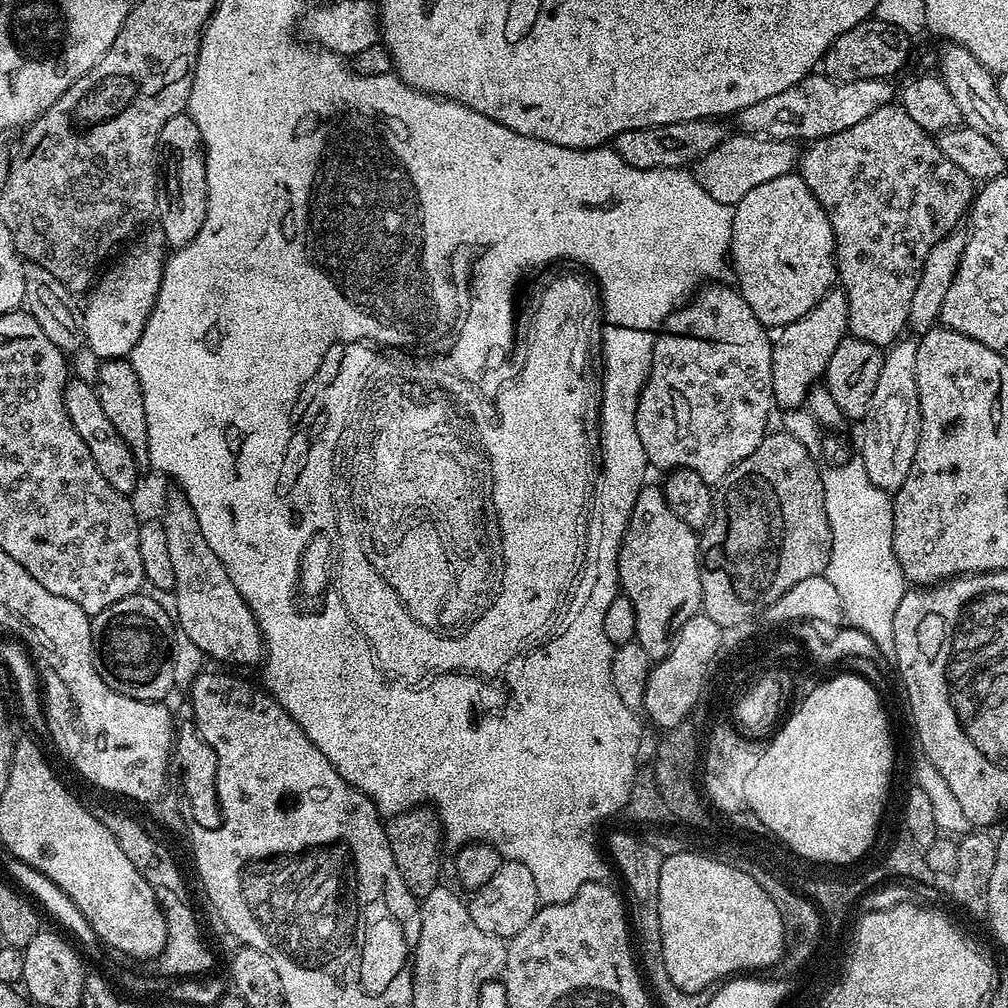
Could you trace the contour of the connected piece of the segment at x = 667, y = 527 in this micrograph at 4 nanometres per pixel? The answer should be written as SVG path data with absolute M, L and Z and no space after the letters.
M646 486L638 494L638 502L634 502L634 510L630 514L630 522L626 534L620 543L618 558L618 574L623 595L630 598L636 614L635 643L646 650L646 654L654 662L666 658L670 654L672 642L690 618L698 615L702 608L702 578L700 577L700 541L697 529L686 526L664 497L663 487Z

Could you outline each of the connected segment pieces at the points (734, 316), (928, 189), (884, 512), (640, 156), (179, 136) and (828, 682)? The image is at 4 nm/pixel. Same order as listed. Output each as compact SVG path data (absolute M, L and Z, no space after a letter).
M720 282L709 283L669 314L652 348L652 368L636 407L638 438L642 438L642 450L646 450L649 465L653 469L694 470L710 485L723 480L731 468L742 462L742 458L754 454L758 442L762 442L769 431L768 415L774 412L771 382L773 341L769 329L754 318L754 310L746 306L735 287L724 287L728 286Z
M896 102L874 110L874 114L870 114L866 118L862 118L862 122L850 126L850 130L842 130L833 136L823 136L821 140L811 141L805 148L808 149L805 152L803 149L798 156L798 174L804 179L806 186L810 186L810 194L814 194L814 198L818 198L822 210L826 210L826 214L830 218L830 226L836 239L838 284L848 297L849 302L848 331L851 335L862 338L866 342L887 349L905 335L910 314L910 301L914 298L914 290L918 286L918 278L922 266L926 262L926 256L930 254L930 250L940 239L959 225L956 223L963 216L965 219L969 215L974 203L974 181L962 170L958 170L958 166L954 166L954 162L950 162L950 158L946 158L946 154L942 154L939 143L925 128L918 126L918 122L914 122L914 118L910 118L910 114L906 114L903 106Z
M858 458L850 459L845 465L829 467L823 473L823 478L824 505L832 531L832 553L826 575L830 582L834 582L842 598L844 620L851 627L862 630L862 634L867 634L878 646L881 657L895 657L894 610L898 610L898 602L902 602L906 581L902 566L894 554L893 497L870 482L870 474L866 474L866 466Z
M715 119L687 120L686 122L674 122L662 126L650 126L638 130L622 130L614 141L616 153L630 166L638 170L654 170L655 168L683 168L695 165L710 150L721 144L726 138L723 123Z
M181 114L170 118L166 126L162 126L162 134L156 143L156 158L158 161L158 187L156 190L156 210L160 220L159 235L164 237L169 249L184 248L202 230L202 222L206 218L206 202L208 187L206 186L206 162L204 161L204 143L202 134L198 134L198 126L192 117Z
M832 676L820 680L820 692L812 695L812 700L804 704L804 708L796 711L796 716L791 716L788 728L781 733L780 740L772 743L772 748L767 748L766 754L759 759L756 768L748 776L749 801L755 806L756 811L765 815L772 828L777 828L780 836L784 836L789 843L795 845L797 850L807 853L814 858L847 861L861 859L864 851L872 844L876 836L876 827L880 824L880 815L884 812L884 799L888 796L888 783L892 780L892 732L888 729L888 716L884 713L884 704L876 693L876 688L868 680L860 676Z

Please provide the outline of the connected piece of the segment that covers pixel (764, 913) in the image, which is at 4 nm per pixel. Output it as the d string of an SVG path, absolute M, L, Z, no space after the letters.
M696 850L665 855L658 878L658 922L664 931L664 956L668 956L666 969L668 972L672 972L672 980L676 980L676 984L680 984L680 988L704 988L704 984L708 984L708 980L716 980L716 976L724 976L724 972L732 972L732 968L756 968L756 964L772 964L772 960L776 960L780 956L780 949L786 945L785 919L779 913L778 907L771 901L770 894L766 894L762 886L749 874L742 874L734 866Z

